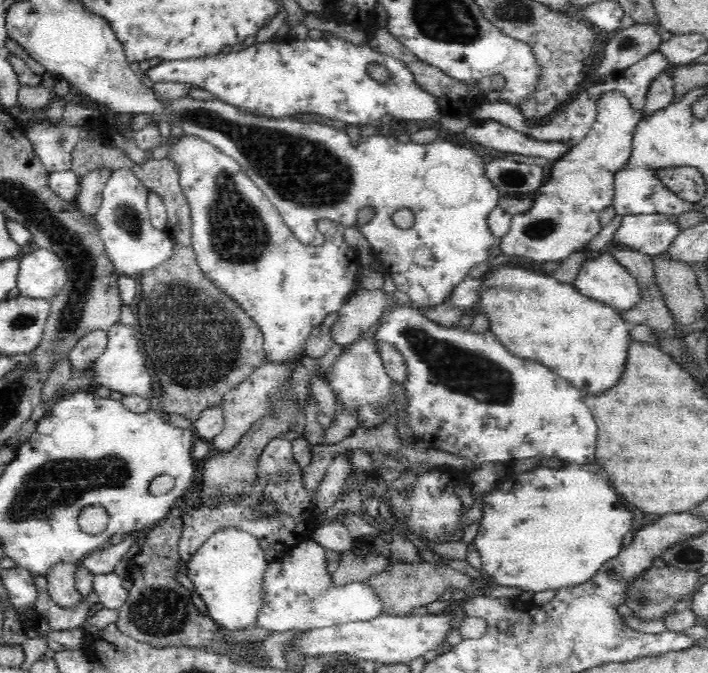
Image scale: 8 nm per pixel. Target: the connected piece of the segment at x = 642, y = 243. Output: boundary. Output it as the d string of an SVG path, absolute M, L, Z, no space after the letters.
M662 213L624 215L619 230L609 244L626 245L651 257L662 255L681 234L678 218L678 215Z

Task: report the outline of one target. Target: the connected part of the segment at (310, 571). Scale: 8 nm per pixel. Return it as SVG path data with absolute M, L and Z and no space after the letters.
M312 538L305 539L298 546L280 554L280 558L268 564L268 570L264 574L264 598L262 608L256 618L256 625L270 632L286 632L286 630L298 630L304 632L306 629L326 628L337 624L350 622L364 622L374 620L382 615L382 603L380 597L374 592L372 586L366 581L350 582L338 586L332 582L332 577L326 571L327 560L324 555L326 549Z

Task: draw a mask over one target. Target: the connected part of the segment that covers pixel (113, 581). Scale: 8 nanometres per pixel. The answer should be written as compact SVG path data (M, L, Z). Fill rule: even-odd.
M114 571L93 576L93 591L99 597L98 607L120 610L129 592L124 589L124 579Z

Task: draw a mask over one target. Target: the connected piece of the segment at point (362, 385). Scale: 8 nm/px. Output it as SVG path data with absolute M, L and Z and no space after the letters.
M374 339L357 341L337 358L335 365L327 372L330 388L336 398L345 404L350 414L357 417L358 424L364 420L367 426L378 425L392 415L386 414L382 406L390 402L390 386L394 382L383 367L378 351Z

